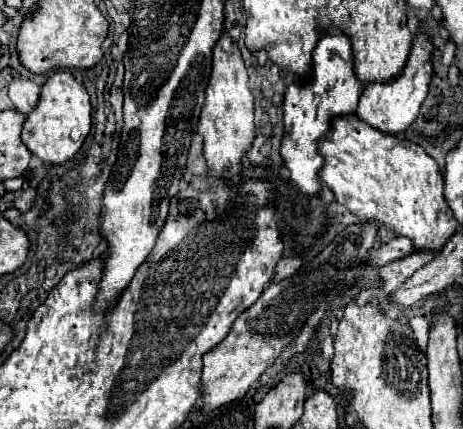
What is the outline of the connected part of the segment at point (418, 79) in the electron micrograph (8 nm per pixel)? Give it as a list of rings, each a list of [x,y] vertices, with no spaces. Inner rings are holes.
[[[418,32],[402,74],[396,80],[386,82],[386,84],[378,84],[378,82],[376,84],[366,84],[364,92],[360,96],[356,116],[362,122],[366,122],[368,126],[372,126],[376,130],[382,130],[386,134],[396,136],[400,132],[406,132],[416,122],[420,106],[422,106],[422,102],[428,94],[428,84],[430,84],[430,78],[432,78],[430,56],[432,56],[432,44],[430,44],[426,34]]]

